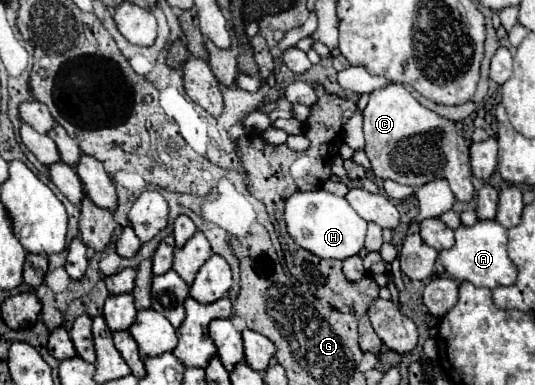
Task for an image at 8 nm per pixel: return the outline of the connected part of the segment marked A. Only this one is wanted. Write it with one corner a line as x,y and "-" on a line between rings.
480,220
474,226
460,226
454,234
454,246
440,250
440,262
454,280
468,280
474,286
484,286
490,290
496,286
510,286
516,280
516,268
512,268
512,262
506,254
508,234
506,228
500,226
496,220

